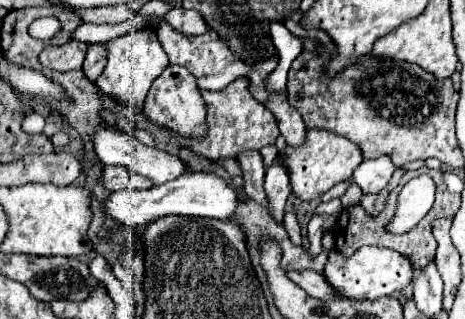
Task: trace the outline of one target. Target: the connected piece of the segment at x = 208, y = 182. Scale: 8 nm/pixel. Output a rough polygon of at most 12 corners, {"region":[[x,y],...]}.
{"region":[[189,172],[149,190],[117,190],[105,210],[125,226],[169,214],[233,220],[221,176]]}

